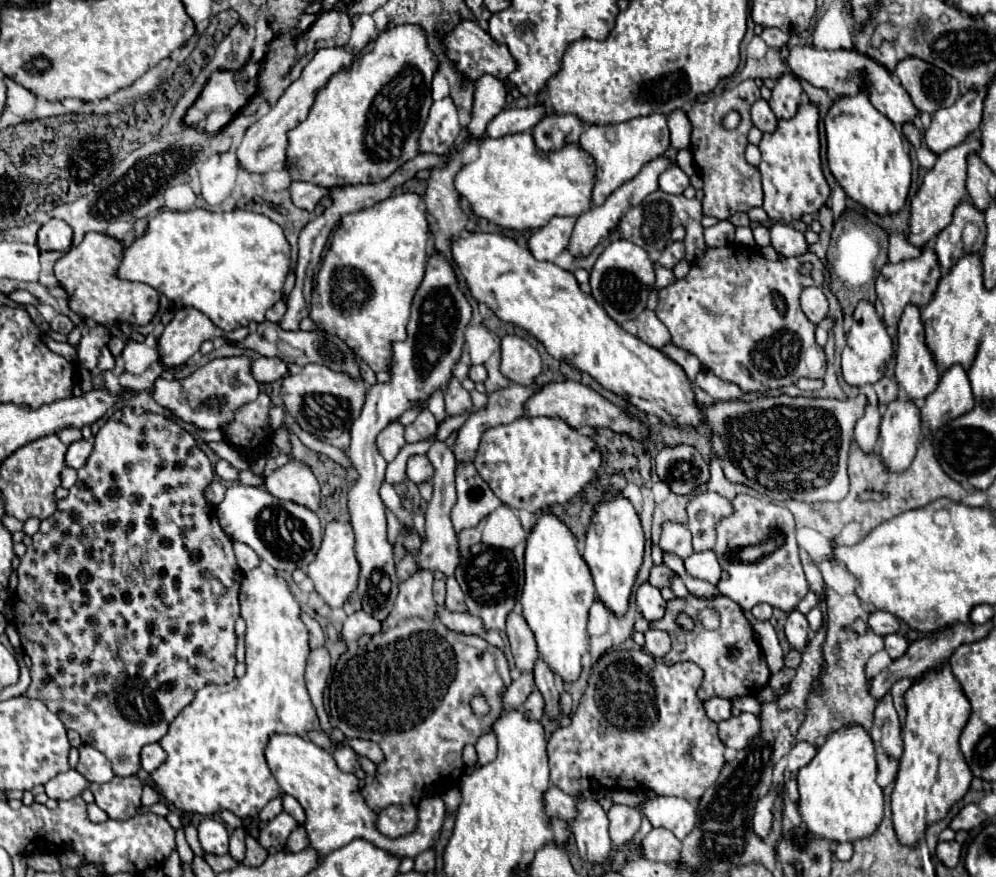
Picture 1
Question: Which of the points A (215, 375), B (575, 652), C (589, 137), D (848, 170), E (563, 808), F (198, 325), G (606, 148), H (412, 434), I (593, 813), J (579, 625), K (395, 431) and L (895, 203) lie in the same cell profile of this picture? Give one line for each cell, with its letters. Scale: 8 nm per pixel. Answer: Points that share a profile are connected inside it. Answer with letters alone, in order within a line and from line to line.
A
B J
C G
D L
E
F
H
I
K

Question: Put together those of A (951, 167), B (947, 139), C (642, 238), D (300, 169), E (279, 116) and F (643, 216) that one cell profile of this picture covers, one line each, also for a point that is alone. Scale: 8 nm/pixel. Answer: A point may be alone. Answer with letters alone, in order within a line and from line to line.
A
B
C F
D
E

